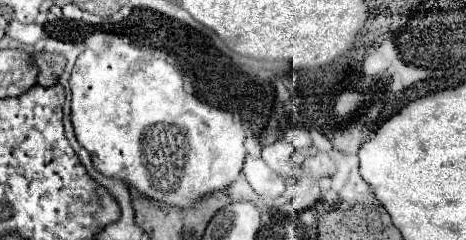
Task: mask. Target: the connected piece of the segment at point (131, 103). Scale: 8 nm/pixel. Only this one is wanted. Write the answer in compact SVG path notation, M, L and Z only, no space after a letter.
M103 31L92 33L81 42L82 52L70 73L72 125L76 139L90 153L98 171L122 179L142 195L176 207L190 207L196 199L228 187L238 177L246 157L244 127L230 111L216 109L186 93L174 65L154 57L159 49L136 44L128 35Z

